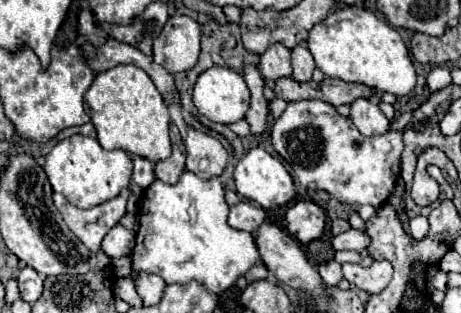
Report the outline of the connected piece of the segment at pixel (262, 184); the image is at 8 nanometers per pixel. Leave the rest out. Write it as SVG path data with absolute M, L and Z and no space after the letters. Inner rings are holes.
M254 147L244 155L244 159L234 169L234 181L236 181L236 191L240 197L258 203L264 209L286 205L296 195L294 181L290 173L286 171L286 167L262 147Z

